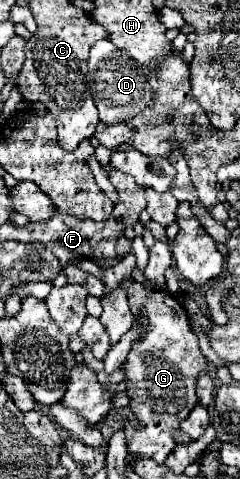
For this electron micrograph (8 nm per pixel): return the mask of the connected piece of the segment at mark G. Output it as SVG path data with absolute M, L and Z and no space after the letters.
M131 277L123 279L119 287L127 291L129 307L135 321L139 321L141 317L147 319L145 335L133 343L125 363L121 365L125 373L125 393L131 399L129 409L141 425L139 429L135 429L129 419L125 419L129 451L127 461L149 457L157 463L163 463L177 445L173 435L179 431L181 421L185 421L197 405L197 379L201 373L209 373L209 361L201 353L199 341L191 331L187 311L175 295L171 295L169 291L147 289Z

